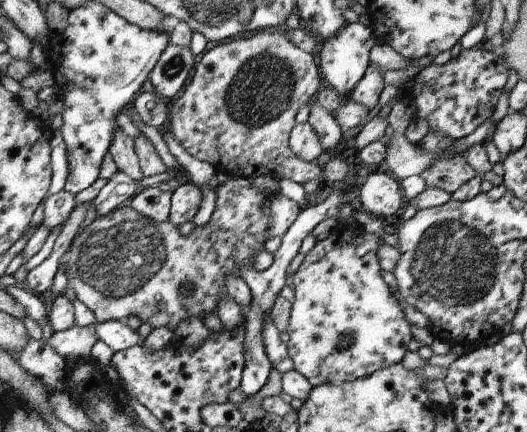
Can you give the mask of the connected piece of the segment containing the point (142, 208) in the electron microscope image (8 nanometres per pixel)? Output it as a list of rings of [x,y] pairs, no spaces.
[[[147,187],[131,199],[131,207],[141,215],[157,222],[168,222],[172,191],[163,192],[156,187]]]

